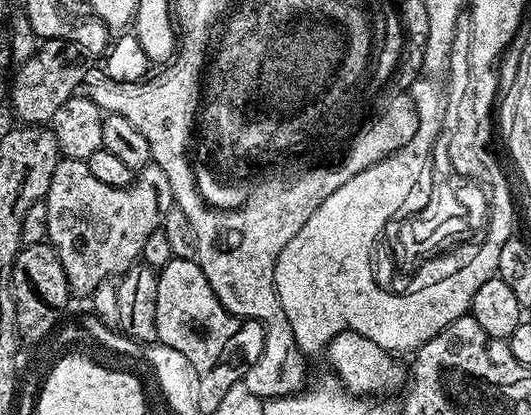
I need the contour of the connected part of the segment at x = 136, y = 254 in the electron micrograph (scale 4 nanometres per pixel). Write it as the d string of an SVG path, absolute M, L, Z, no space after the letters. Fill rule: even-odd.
M58 160L42 208L48 227L47 243L58 254L73 293L90 294L102 281L123 276L126 269L140 260L146 238L161 227L156 212L164 215L168 209L164 200L168 200L170 184L164 184L165 176L160 176L152 163L152 172L141 168L127 188L119 188L98 182L90 174L87 160Z

